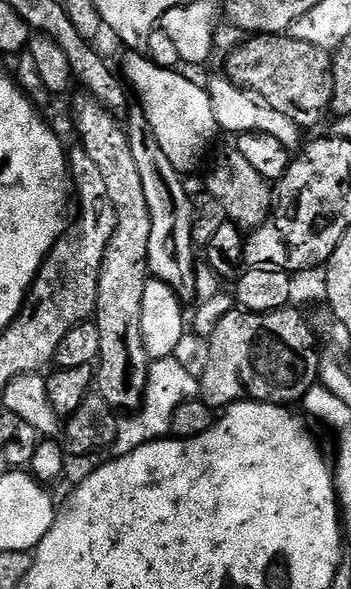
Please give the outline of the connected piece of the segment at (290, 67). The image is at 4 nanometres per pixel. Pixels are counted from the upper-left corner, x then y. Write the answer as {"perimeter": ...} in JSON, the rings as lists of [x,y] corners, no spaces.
{"perimeter":[[[254,34],[249,37],[247,44],[242,44],[230,56],[225,71],[239,88],[254,93],[262,103],[272,106],[272,110],[280,110],[287,118],[292,118],[303,129],[318,124],[325,118],[326,112],[331,111],[334,103],[334,74],[332,60],[323,49],[312,46],[308,42],[300,42],[295,36],[279,34],[263,36]]]}

